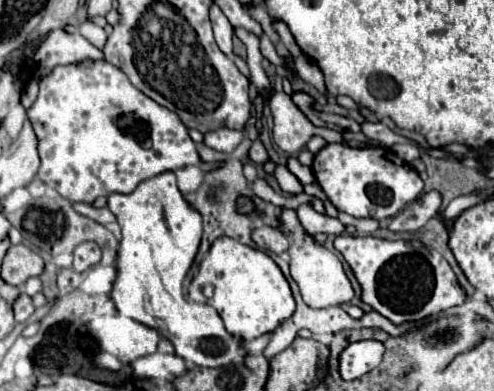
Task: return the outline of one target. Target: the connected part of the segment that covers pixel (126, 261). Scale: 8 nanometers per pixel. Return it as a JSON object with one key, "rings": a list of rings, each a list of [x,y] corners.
{"rings":[[[157,174],[143,180],[131,194],[101,196],[93,202],[97,208],[106,205],[117,216],[123,234],[117,256],[117,278],[111,290],[119,314],[155,328],[163,338],[173,342],[175,354],[185,358],[187,364],[203,368],[243,364],[247,356],[243,344],[225,330],[219,312],[211,306],[209,312],[203,312],[199,304],[183,296],[183,278],[199,250],[203,228],[199,212],[191,210],[179,192],[175,174]]]}

